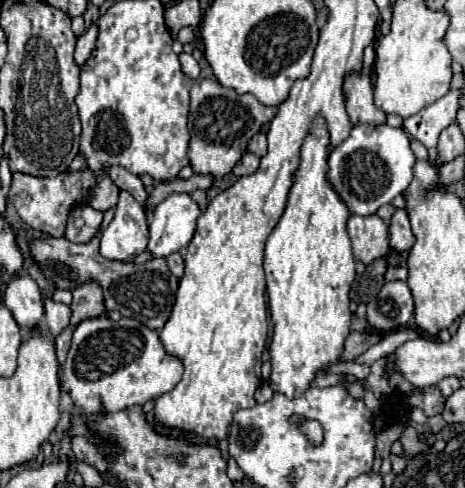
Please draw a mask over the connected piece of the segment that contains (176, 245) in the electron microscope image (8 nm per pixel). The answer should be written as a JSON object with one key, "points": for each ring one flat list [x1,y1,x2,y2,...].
{"points":[[170,193,154,211,154,217,150,221,150,243,148,243,148,251,154,257,168,257,170,253,182,251,188,247,192,235,196,231,197,219,202,214,202,209,198,211,196,201,186,195,186,193]]}

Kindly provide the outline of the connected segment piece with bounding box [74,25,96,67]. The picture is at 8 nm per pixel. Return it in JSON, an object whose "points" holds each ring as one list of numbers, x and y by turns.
{"points":[[92,25,82,37,78,37,78,43,74,49,74,63,78,63,78,67,82,67,86,63,86,59,90,57,92,49,94,49,94,41,96,41,96,27]]}

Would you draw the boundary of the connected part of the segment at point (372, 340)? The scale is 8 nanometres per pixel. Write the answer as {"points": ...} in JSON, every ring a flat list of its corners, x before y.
{"points":[[352,331,346,339,340,361,354,361,354,357,360,357,364,351,368,351,372,345,376,345,384,337,386,337,386,333,380,333,380,331,372,331,372,333,370,331,364,331,364,333]]}

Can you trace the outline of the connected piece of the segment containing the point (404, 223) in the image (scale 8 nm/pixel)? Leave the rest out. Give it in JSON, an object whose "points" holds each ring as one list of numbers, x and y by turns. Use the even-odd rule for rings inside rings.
{"points":[[404,209,394,211,390,225,388,225,388,233,390,233,390,247,396,251,408,251,414,243,414,235,410,229,410,221]]}

